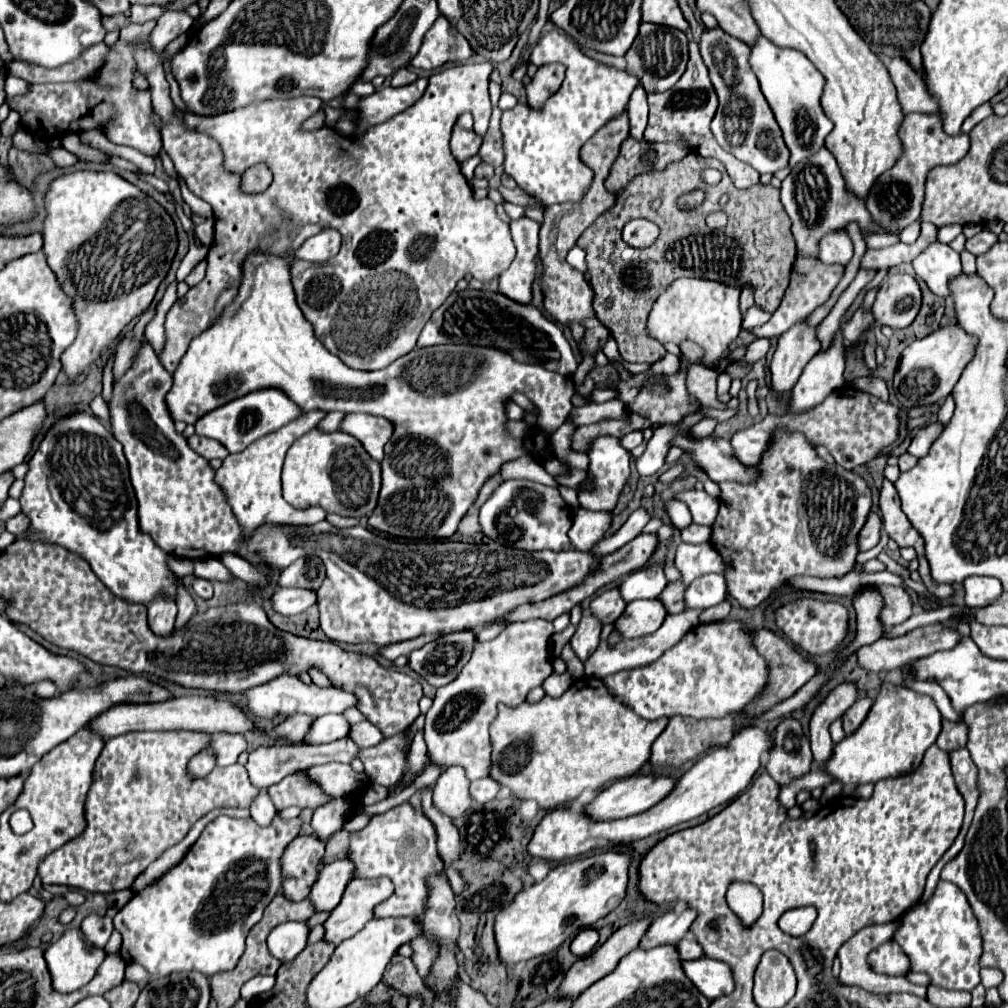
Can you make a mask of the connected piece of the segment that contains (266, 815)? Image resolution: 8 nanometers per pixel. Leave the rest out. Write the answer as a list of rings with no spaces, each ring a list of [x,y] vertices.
[[[260,790],[260,794],[252,800],[252,804],[250,804],[250,814],[252,814],[252,818],[254,818],[258,824],[262,824],[262,826],[270,824],[270,820],[272,820],[274,814],[276,814],[276,808],[274,808],[274,804],[272,804],[272,800],[270,800],[270,796],[268,796],[266,790]]]

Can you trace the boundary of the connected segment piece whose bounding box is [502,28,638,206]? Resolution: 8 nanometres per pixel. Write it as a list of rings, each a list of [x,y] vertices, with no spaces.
[[[554,28],[541,36],[532,47],[529,62],[539,67],[541,59],[552,59],[566,66],[566,78],[560,90],[544,104],[540,112],[530,106],[516,104],[502,114],[504,134],[504,172],[510,174],[520,188],[538,196],[546,206],[576,202],[590,186],[592,174],[578,156],[580,148],[608,120],[622,114],[638,78],[614,66],[588,58],[564,30]]]

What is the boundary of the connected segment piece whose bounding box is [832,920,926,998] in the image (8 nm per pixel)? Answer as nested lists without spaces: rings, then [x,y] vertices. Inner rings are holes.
[[[902,920],[894,922],[894,924],[884,924],[884,926],[866,926],[862,932],[854,934],[840,950],[838,950],[838,958],[835,958],[832,966],[832,974],[835,978],[840,978],[842,984],[846,986],[860,986],[868,992],[876,992],[876,994],[892,994],[892,992],[910,992],[910,994],[916,994],[916,996],[926,996],[926,986],[918,986],[918,984],[912,984],[906,976],[886,976],[886,974],[878,974],[870,968],[868,964],[868,954],[872,950],[876,950],[878,946],[882,946],[884,942],[892,940],[894,932],[898,930]],[[839,964],[842,966],[842,970],[839,972]],[[840,973],[840,976],[839,976]]]

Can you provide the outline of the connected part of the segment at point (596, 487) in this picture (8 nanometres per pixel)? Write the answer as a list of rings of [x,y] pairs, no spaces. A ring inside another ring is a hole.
[[[600,436],[594,440],[594,448],[588,452],[590,464],[586,470],[586,478],[592,482],[592,488],[580,490],[578,492],[578,502],[586,510],[596,510],[596,512],[612,512],[618,504],[618,498],[630,478],[630,454],[618,444],[618,438],[614,436]]]

